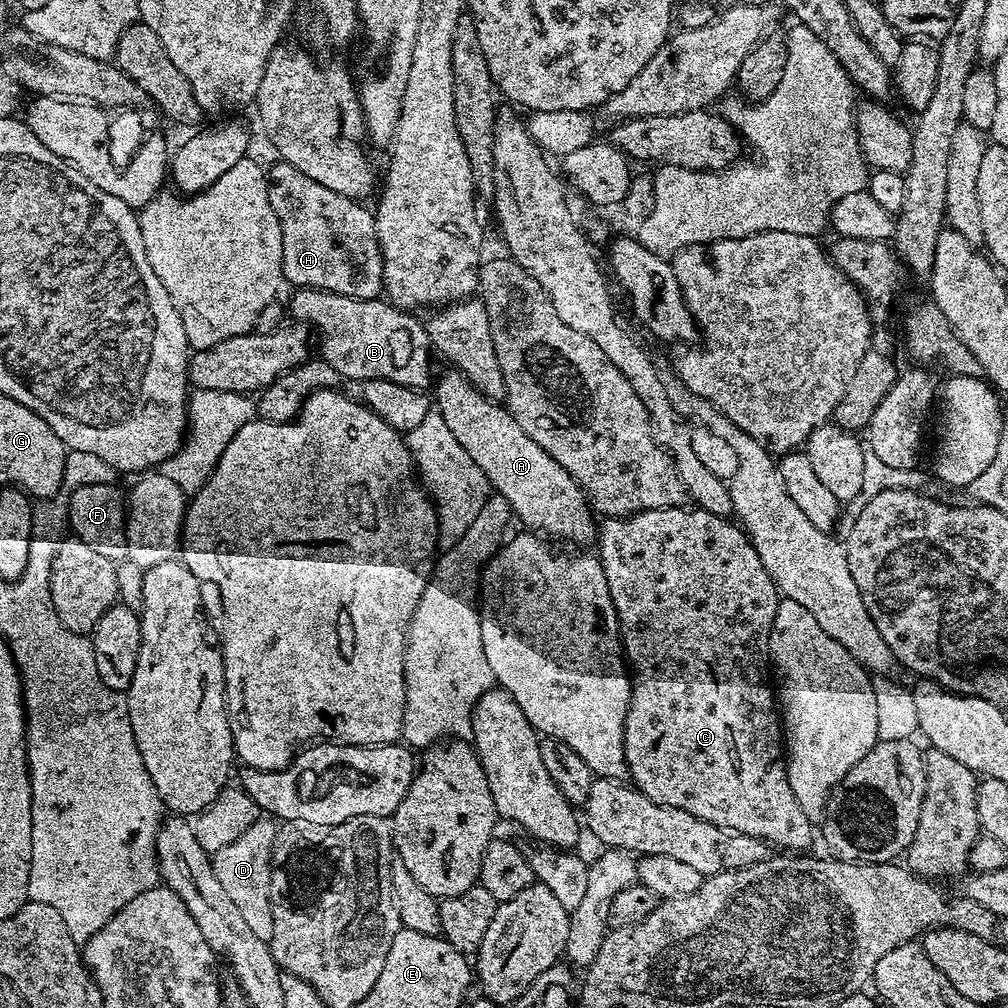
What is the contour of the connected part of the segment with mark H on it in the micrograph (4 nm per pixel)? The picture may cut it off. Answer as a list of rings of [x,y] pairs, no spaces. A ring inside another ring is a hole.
[[[277,161],[267,171],[267,197],[282,229],[283,276],[294,288],[322,289],[359,300],[377,299],[383,291],[384,267],[377,246],[375,215],[359,201],[352,201],[321,186],[294,169],[289,163]]]

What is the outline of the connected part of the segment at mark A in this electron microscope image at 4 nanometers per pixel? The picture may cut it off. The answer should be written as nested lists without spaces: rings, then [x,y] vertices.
[[[447,370],[439,373],[435,381],[434,408],[442,422],[450,426],[450,434],[458,438],[458,446],[474,458],[478,470],[486,474],[491,491],[506,498],[512,507],[513,517],[524,523],[525,529],[544,538],[569,540],[572,544],[584,544],[598,532],[597,521],[580,484],[562,466],[514,422],[507,407],[495,400],[488,400],[468,383],[461,372]]]

